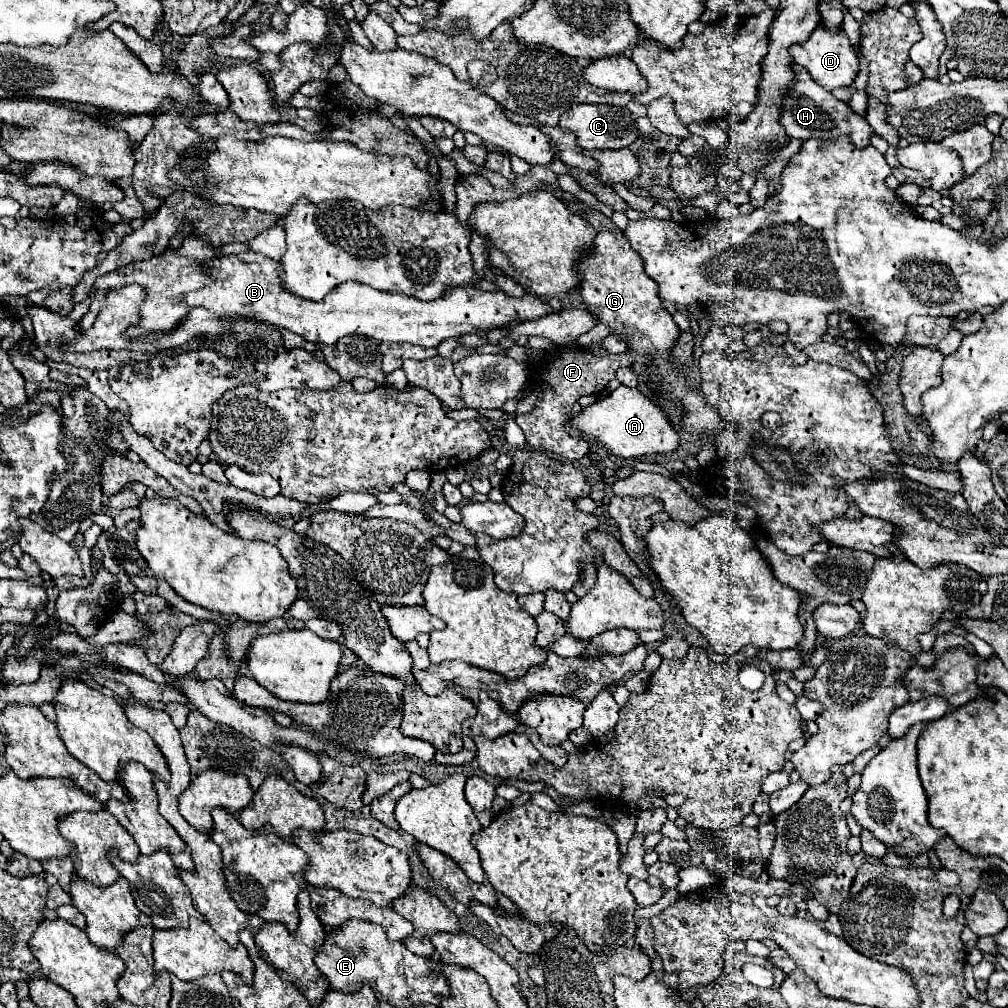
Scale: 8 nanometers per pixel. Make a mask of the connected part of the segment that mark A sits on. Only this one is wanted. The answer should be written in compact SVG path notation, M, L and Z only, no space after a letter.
M619 386L607 398L595 402L589 408L571 420L579 432L593 434L601 444L605 444L613 454L623 458L637 458L643 454L657 454L657 452L673 452L679 446L679 434L665 416L665 412L647 398L641 390Z

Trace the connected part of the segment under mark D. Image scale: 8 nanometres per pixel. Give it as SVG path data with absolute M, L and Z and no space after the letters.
M817 26L817 28L813 30L813 34L809 36L807 42L803 42L803 44L799 44L799 46L791 46L789 52L791 52L791 56L793 56L793 62L799 64L801 68L805 68L805 70L811 74L811 78L813 78L819 86L823 86L823 88L827 88L827 90L851 86L851 84L855 82L855 78L857 78L859 60L857 60L855 52L853 52L853 48L851 48L851 44L849 44L849 38L847 38L847 34L845 34L843 30L833 34L833 32L827 32L825 28Z

